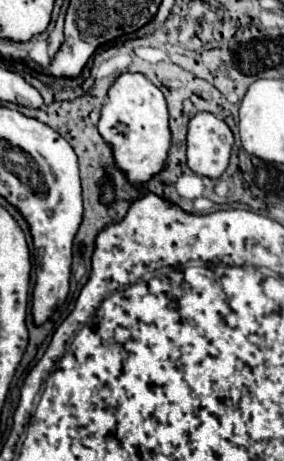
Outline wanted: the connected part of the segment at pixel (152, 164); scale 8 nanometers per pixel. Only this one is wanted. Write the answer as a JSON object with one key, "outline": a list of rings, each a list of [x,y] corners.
{"outline":[[[121,73],[109,87],[107,101],[101,109],[99,133],[113,145],[115,163],[127,173],[129,181],[141,183],[165,167],[171,145],[167,103],[157,85],[141,73]]]}

